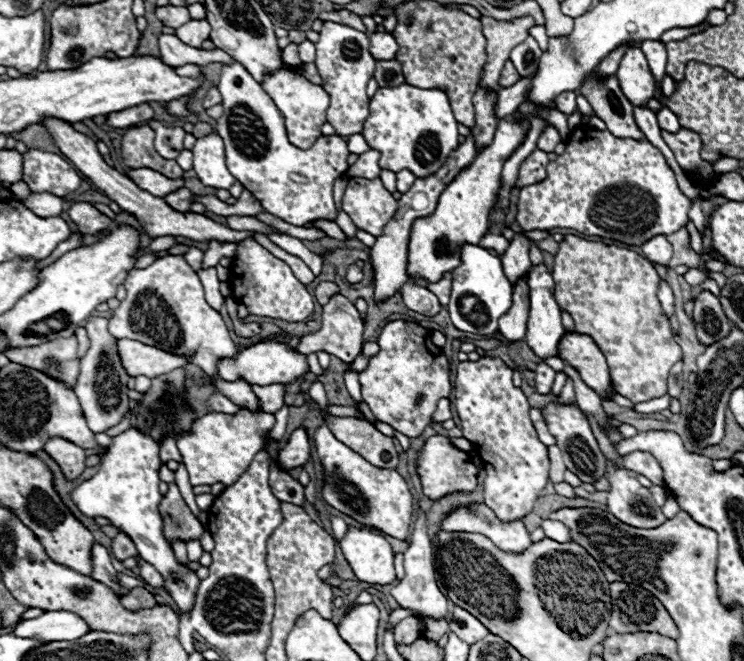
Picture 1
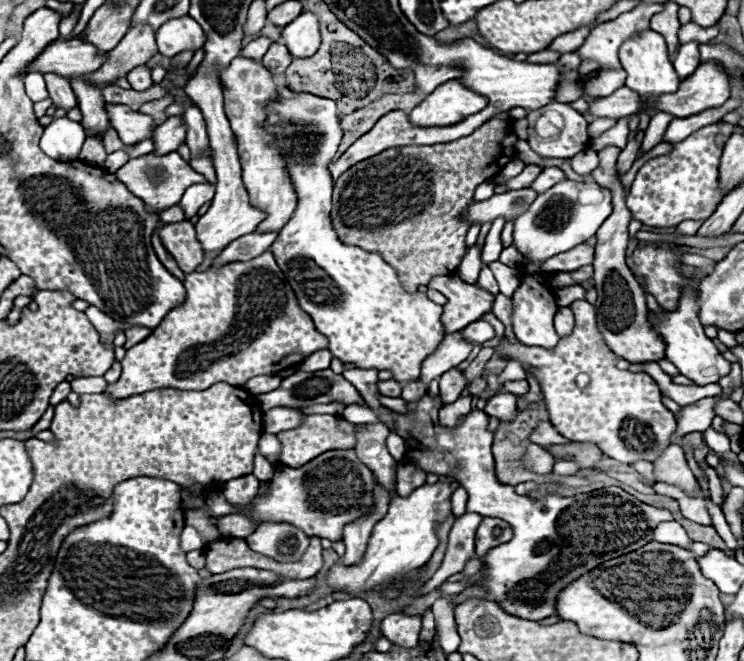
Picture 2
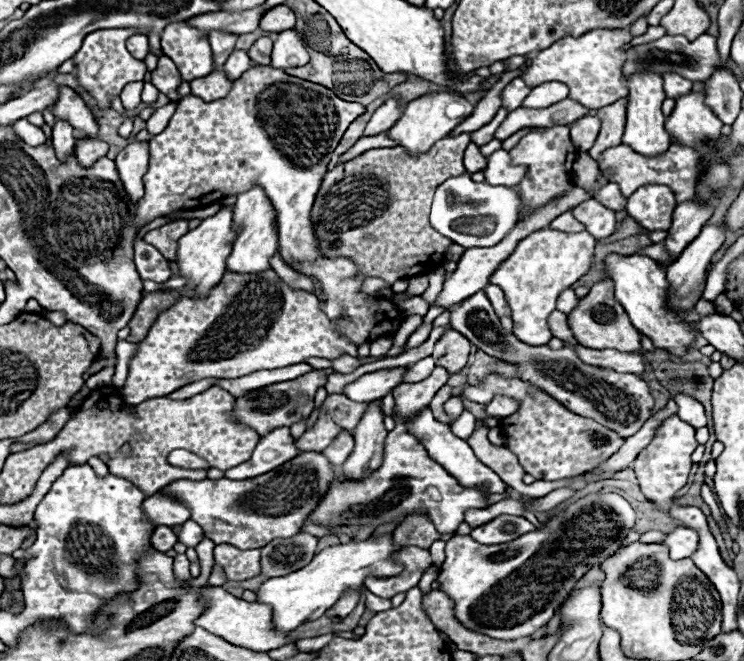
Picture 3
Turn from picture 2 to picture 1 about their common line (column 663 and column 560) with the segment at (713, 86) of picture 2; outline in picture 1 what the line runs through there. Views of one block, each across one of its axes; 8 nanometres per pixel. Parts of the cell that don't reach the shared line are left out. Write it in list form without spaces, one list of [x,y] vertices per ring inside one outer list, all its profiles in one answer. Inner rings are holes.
[[[560,94],[560,98],[556,98],[556,108],[560,112],[564,112],[566,116],[574,114],[578,110],[578,106],[576,106],[576,94]]]

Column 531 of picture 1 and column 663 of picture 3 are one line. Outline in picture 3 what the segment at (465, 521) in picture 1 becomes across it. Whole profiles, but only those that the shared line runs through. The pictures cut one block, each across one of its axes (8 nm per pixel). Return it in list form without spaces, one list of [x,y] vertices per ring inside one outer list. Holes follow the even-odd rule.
[[[678,526],[678,528],[672,528],[660,544],[668,548],[672,560],[680,560],[680,558],[688,558],[692,550],[696,550],[696,542],[698,542],[698,536],[694,530]]]

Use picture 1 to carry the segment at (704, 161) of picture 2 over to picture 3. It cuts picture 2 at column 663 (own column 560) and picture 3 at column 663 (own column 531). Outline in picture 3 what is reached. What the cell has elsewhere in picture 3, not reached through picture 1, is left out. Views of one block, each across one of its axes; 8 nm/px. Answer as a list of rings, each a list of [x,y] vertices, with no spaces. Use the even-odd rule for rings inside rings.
[[[646,184],[638,188],[626,204],[626,212],[646,230],[668,230],[676,208],[674,192],[668,186]]]

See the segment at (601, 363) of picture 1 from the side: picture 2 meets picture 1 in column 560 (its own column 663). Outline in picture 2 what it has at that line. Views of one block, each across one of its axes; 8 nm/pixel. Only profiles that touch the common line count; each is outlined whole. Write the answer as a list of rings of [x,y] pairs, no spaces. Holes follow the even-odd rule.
[[[604,148],[598,158],[600,166],[594,170],[592,178],[608,188],[612,192],[612,214],[606,218],[606,222],[596,232],[596,256],[594,256],[594,282],[598,290],[598,326],[604,334],[604,340],[608,342],[610,350],[628,360],[630,364],[642,364],[642,362],[658,362],[664,358],[664,338],[652,328],[652,322],[648,318],[648,306],[646,306],[646,294],[636,282],[636,278],[626,268],[626,246],[628,246],[628,222],[632,220],[630,210],[626,208],[626,194],[618,178],[616,170],[616,158],[620,154],[620,148]]]

